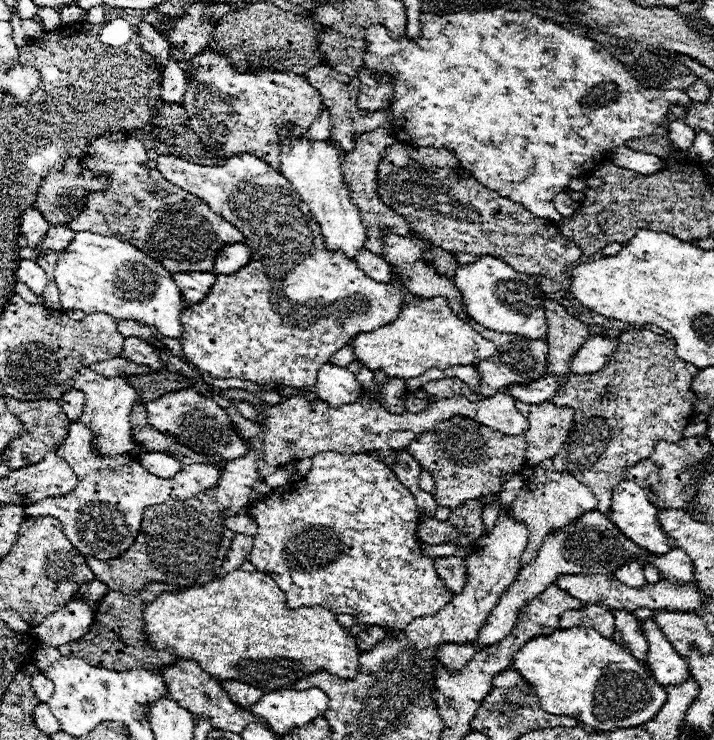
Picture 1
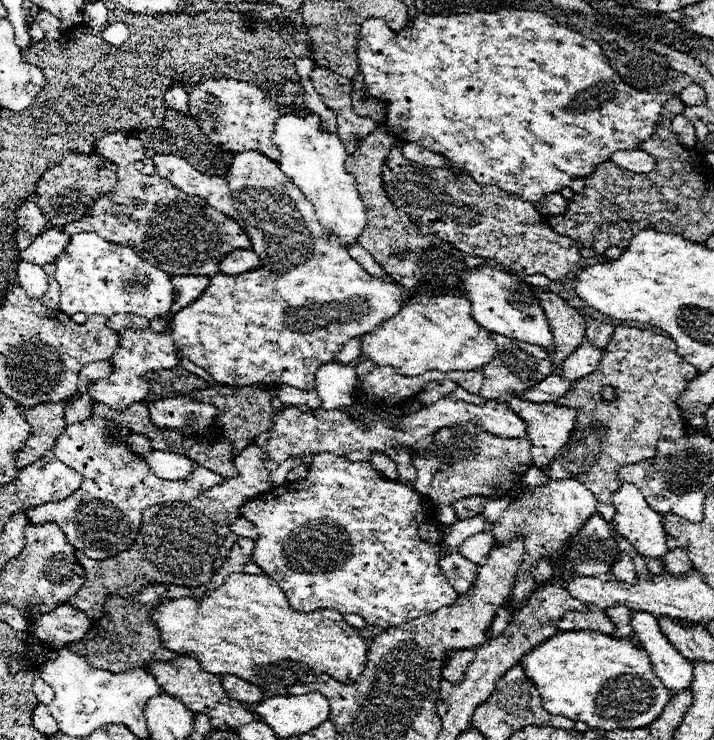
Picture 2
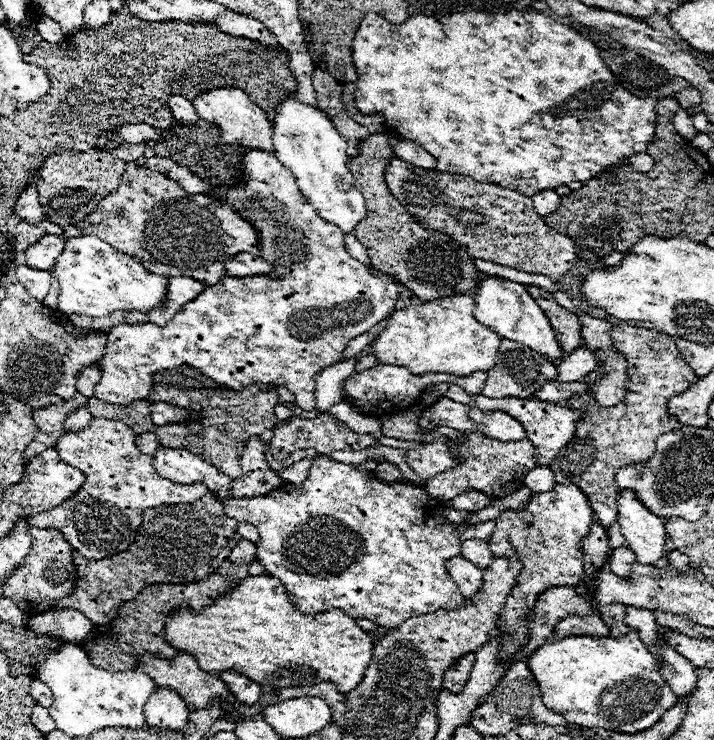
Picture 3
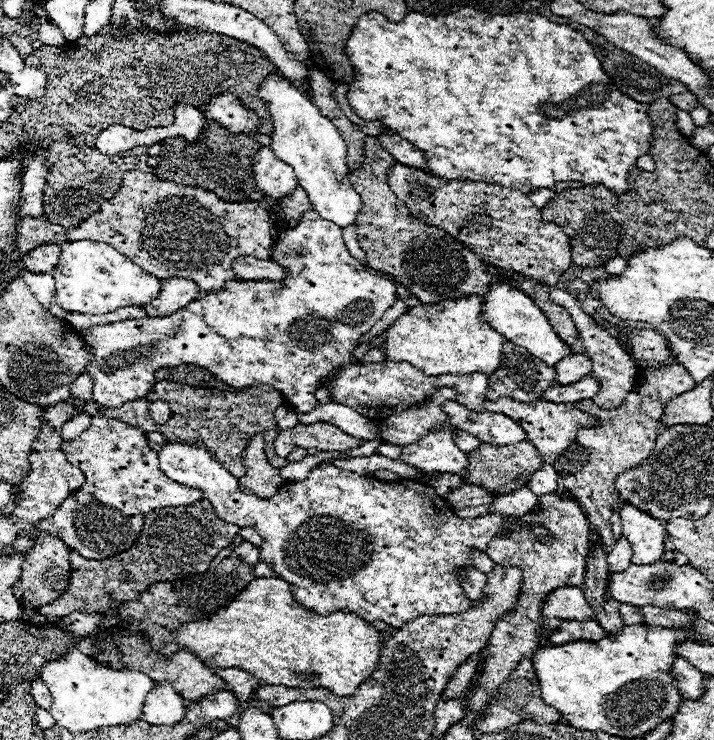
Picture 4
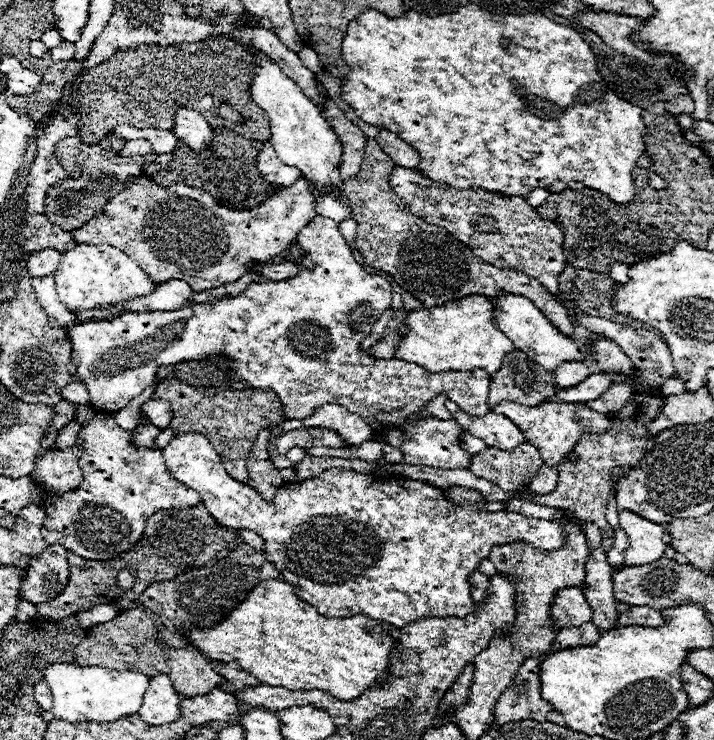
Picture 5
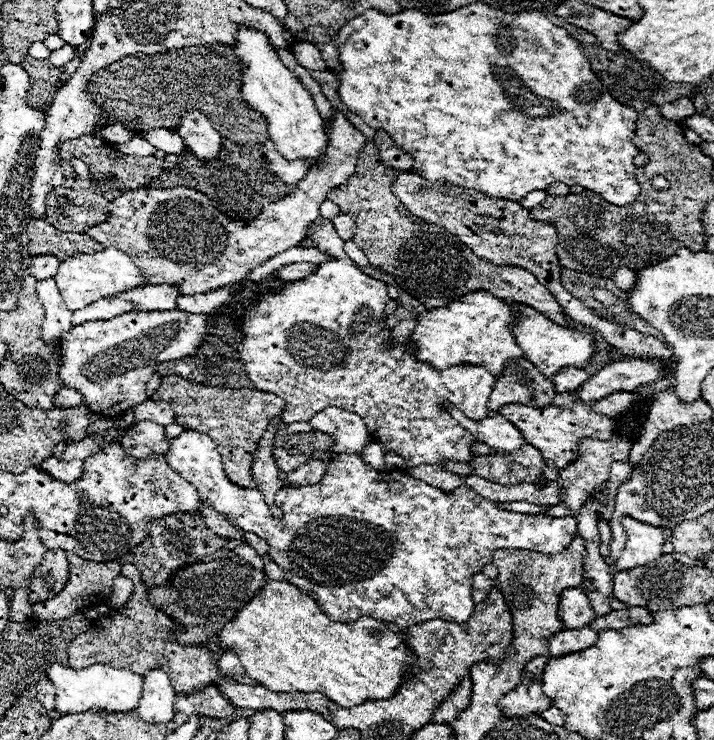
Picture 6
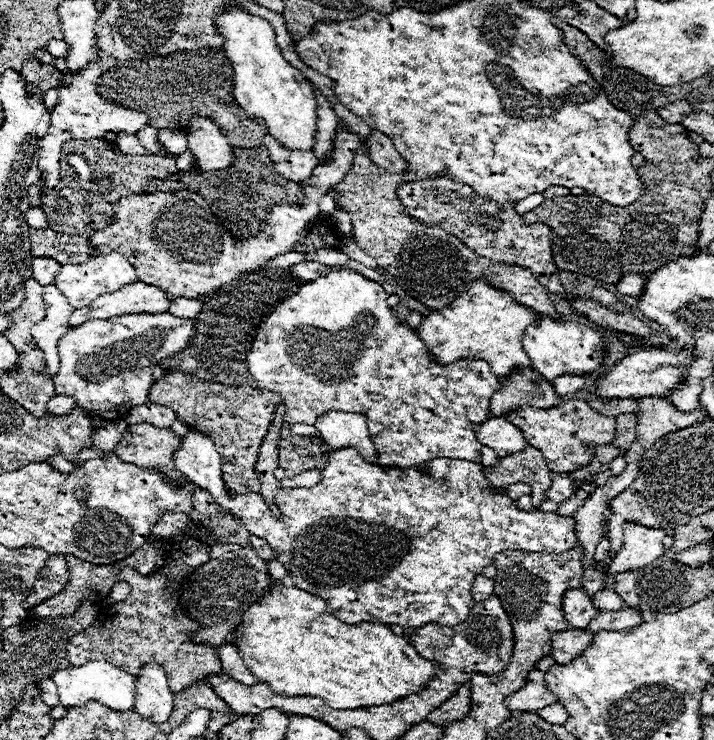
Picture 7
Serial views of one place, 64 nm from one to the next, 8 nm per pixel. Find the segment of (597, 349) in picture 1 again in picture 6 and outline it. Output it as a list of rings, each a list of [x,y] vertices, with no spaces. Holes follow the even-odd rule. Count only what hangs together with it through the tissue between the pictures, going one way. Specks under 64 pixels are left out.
[[[564,368],[552,378],[552,384],[554,384],[556,392],[562,394],[562,392],[574,392],[576,388],[580,388],[580,384],[584,384],[584,380],[588,380],[586,370],[582,370],[582,368]]]

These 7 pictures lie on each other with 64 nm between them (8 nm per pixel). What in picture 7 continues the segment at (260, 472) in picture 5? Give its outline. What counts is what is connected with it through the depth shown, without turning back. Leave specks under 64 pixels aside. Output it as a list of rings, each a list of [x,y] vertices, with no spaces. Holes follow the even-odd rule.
[[[280,404],[280,408],[276,408],[276,416],[272,418],[270,430],[260,446],[256,468],[278,468],[278,442],[280,442],[280,428],[284,424],[284,416],[286,416],[286,406]]]

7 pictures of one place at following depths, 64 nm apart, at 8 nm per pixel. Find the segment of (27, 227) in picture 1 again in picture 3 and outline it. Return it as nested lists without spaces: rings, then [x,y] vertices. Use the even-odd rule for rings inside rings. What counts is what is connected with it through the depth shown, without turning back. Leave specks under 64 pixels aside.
[[[34,176],[30,180],[30,184],[26,186],[26,190],[20,194],[20,200],[16,200],[16,208],[14,212],[18,214],[20,220],[26,220],[30,224],[36,224],[40,220],[44,220],[44,212],[42,212],[42,206],[40,206],[40,200],[38,200],[38,178],[40,176]]]

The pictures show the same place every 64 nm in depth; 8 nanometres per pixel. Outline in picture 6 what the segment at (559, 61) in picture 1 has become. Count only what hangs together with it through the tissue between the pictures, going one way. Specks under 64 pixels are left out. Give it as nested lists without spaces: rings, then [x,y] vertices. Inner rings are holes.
[[[474,2],[464,8],[458,8],[456,12],[438,15],[426,15],[416,10],[402,10],[398,14],[386,16],[376,10],[366,10],[362,16],[348,20],[332,40],[338,48],[338,58],[342,62],[342,72],[332,72],[332,74],[340,80],[338,94],[344,106],[350,112],[358,114],[368,126],[376,130],[384,128],[386,132],[390,132],[392,140],[396,140],[396,144],[400,144],[400,148],[404,148],[416,160],[416,164],[412,166],[412,172],[426,180],[472,188],[472,190],[484,192],[484,196],[492,196],[500,200],[520,200],[528,192],[534,192],[536,188],[548,188],[554,182],[562,182],[566,186],[574,186],[574,184],[582,186],[586,190],[600,194],[604,200],[608,200],[614,206],[626,206],[634,202],[636,196],[642,192],[634,176],[634,168],[636,168],[634,158],[638,156],[640,150],[632,142],[638,114],[610,96],[610,92],[602,86],[602,82],[592,72],[588,56],[578,48],[578,42],[570,38],[564,28],[554,26],[542,12],[524,10],[516,14],[506,14],[502,10],[490,8],[484,2]]]

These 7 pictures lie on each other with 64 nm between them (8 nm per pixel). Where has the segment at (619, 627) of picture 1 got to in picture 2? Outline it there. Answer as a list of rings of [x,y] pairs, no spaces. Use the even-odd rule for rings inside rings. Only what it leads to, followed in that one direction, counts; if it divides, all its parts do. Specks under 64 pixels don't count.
[[[606,608],[604,612],[608,612],[608,618],[612,620],[616,632],[616,638],[630,638],[634,642],[638,642],[632,626],[630,626],[630,610],[628,608]]]

